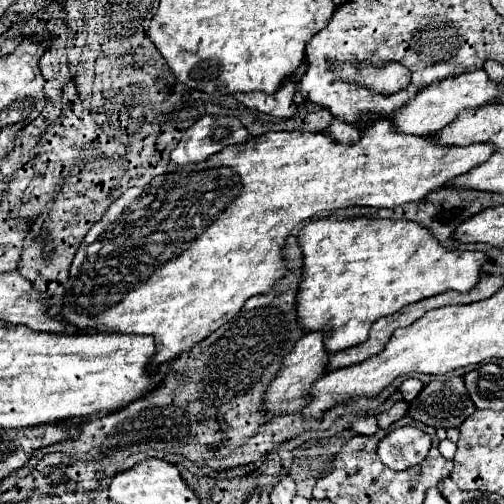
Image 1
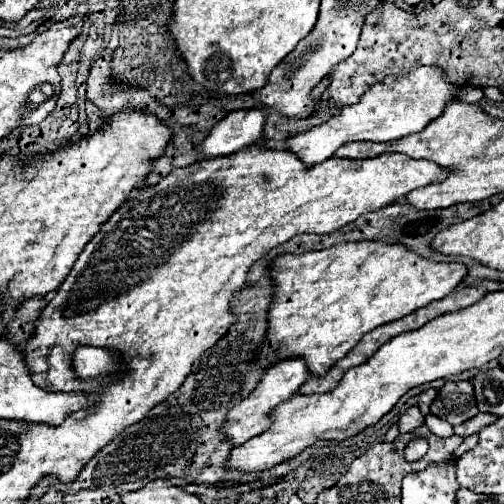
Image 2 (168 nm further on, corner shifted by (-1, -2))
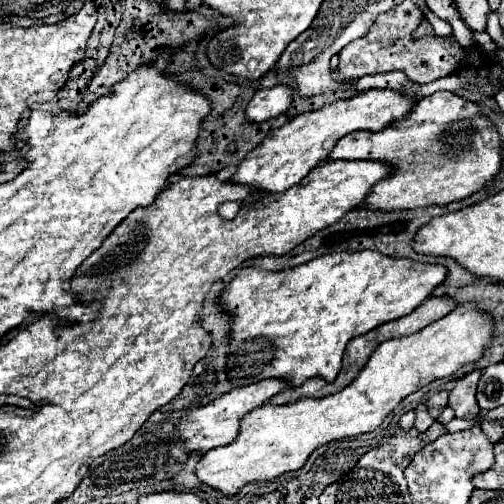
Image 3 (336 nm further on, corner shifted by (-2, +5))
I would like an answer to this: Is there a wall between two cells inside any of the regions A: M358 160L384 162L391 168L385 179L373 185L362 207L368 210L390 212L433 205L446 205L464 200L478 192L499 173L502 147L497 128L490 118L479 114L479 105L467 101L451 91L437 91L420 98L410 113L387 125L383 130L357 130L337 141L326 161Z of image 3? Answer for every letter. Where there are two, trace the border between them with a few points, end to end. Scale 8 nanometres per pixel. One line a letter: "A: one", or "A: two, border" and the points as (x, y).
A: one

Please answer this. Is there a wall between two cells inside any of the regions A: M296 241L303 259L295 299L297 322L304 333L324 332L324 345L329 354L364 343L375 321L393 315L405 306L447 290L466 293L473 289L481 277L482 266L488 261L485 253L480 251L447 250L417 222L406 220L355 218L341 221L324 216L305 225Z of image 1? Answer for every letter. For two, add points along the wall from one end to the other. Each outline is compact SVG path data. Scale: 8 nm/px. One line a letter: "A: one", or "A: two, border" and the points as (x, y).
A: one

